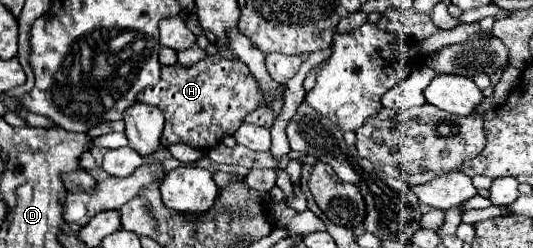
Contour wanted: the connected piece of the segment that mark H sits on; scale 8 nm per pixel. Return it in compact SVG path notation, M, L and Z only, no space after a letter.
M220 54L206 56L190 68L182 68L178 64L162 66L160 82L142 90L142 94L138 94L138 102L158 106L164 112L166 124L160 138L164 146L184 142L198 150L208 150L216 146L224 134L234 134L246 114L266 104L248 66L238 60L226 60Z

